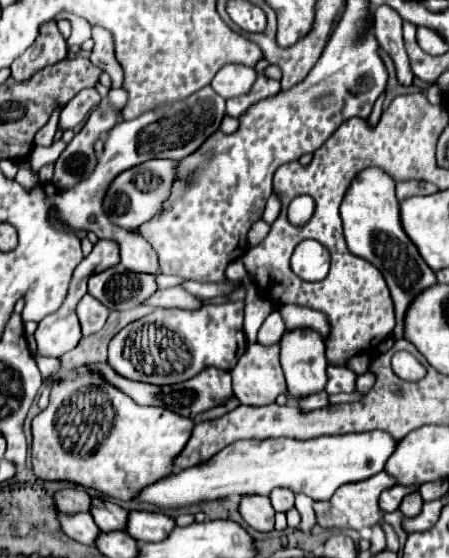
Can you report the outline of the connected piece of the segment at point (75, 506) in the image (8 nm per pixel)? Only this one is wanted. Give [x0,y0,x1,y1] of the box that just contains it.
[55,489,91,515]

